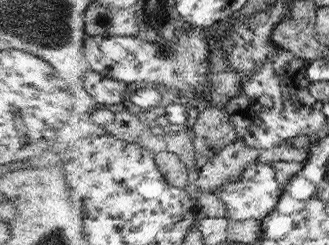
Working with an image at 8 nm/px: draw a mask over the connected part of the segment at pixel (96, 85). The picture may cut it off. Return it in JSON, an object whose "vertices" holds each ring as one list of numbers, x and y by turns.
{"vertices":[[93,70,86,73,85,84,88,92,103,106,126,103,129,97,128,84]]}

